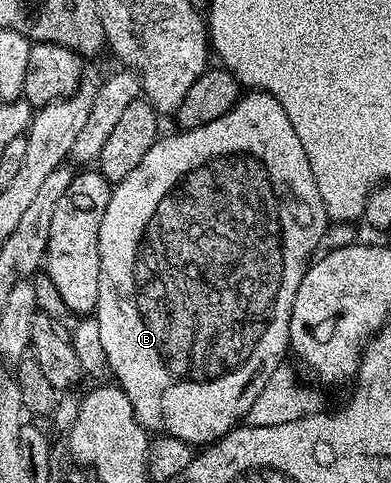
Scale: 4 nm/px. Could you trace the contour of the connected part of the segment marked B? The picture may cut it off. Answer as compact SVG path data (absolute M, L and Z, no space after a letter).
M261 90L247 91L234 105L234 108L228 110L228 114L216 118L216 122L208 122L199 128L187 128L177 134L179 136L163 135L155 140L152 150L148 150L148 154L144 154L144 158L140 158L140 166L136 166L136 170L132 170L132 174L128 174L128 178L124 178L120 183L113 185L108 210L104 210L104 222L100 222L100 234L98 235L100 294L98 295L96 319L100 326L100 343L104 346L104 354L106 355L105 367L114 371L115 378L113 377L113 379L116 381L117 387L122 389L122 393L126 395L128 402L132 402L132 410L139 422L142 423L143 428L151 434L165 434L172 438L180 438L191 446L209 446L215 440L219 440L226 435L230 429L239 427L245 421L248 410L252 410L252 402L256 402L256 397L260 394L260 390L264 390L268 378L272 378L272 374L285 361L282 359L285 358L286 352L288 356L292 302L296 298L296 290L300 290L300 282L304 278L306 269L310 267L316 253L319 251L317 248L321 246L322 239L323 242L327 239L328 217L312 169L308 164L308 157L304 154L304 148L300 144L300 139L296 136L296 131L292 130L292 122L288 118L288 114L284 114L284 106L280 106L280 102L276 102L276 98L272 94Z

